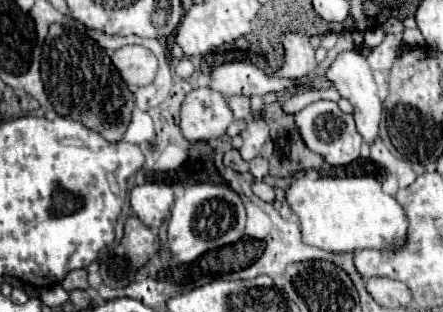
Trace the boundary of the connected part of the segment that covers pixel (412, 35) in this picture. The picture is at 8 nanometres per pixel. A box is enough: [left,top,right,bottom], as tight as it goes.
[403,29,425,47]

